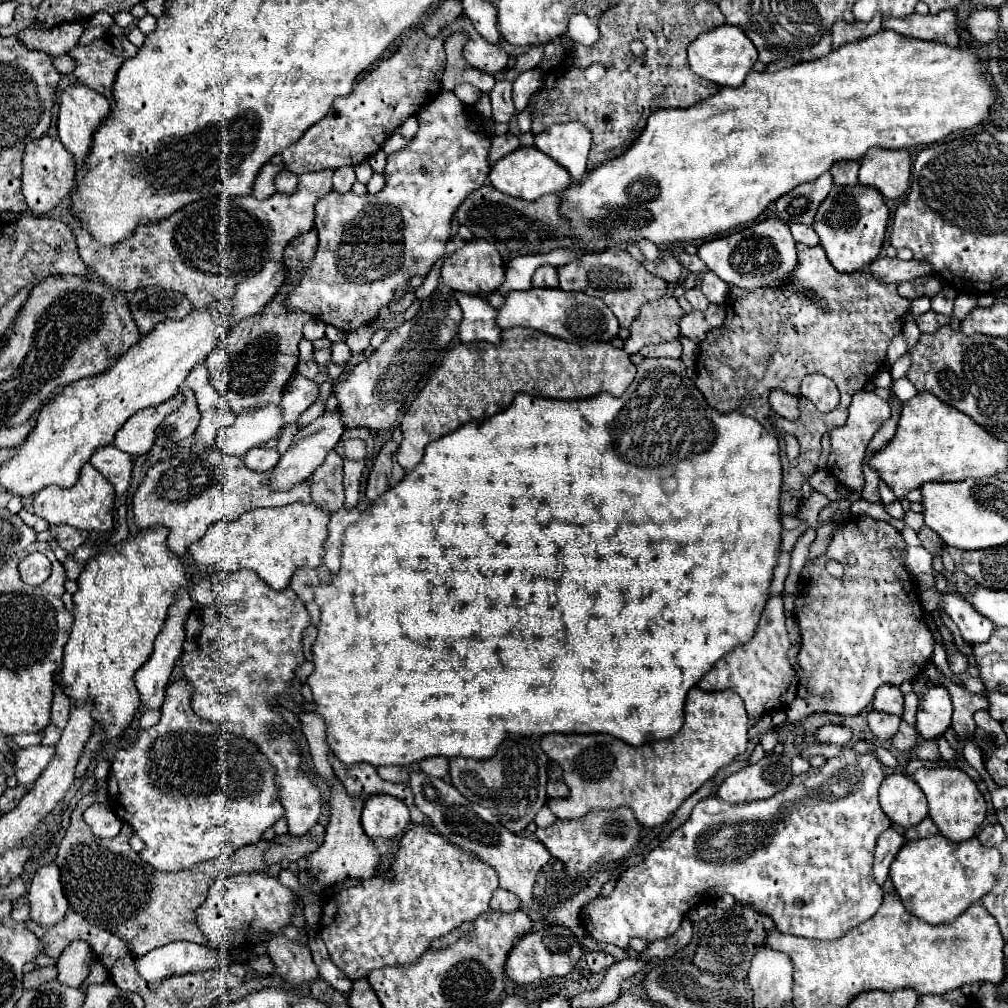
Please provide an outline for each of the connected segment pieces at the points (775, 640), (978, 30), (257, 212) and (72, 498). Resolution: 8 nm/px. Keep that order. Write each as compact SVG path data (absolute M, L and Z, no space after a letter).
M775 595L765 605L755 639L749 645L737 647L733 653L719 659L711 667L711 671L703 675L703 679L699 681L697 687L703 691L733 689L743 699L751 723L757 723L765 713L775 711L775 709L783 709L797 697L799 677L797 677L795 669L791 667L789 659L785 659L781 653L787 647L791 647L791 643L787 639L787 629L785 629L783 599L781 599L781 595Z
M977 9L971 13L971 17L967 19L967 29L971 31L971 35L981 41L981 43L989 43L991 39L995 39L997 29L999 29L999 11L997 9Z
M331 169L303 173L293 195L275 193L265 201L249 195L211 195L185 205L163 221L139 225L131 237L117 245L103 245L91 239L91 233L77 217L67 217L67 223L77 239L81 259L109 289L133 293L139 287L157 285L183 293L193 309L203 309L223 297L231 297L239 281L257 275L263 263L279 261L293 237L313 229L315 203L331 191L331 177Z
M83 465L81 469L81 481L77 481L73 487L63 489L57 485L49 485L41 489L33 499L33 511L41 519L45 519L49 525L67 523L75 529L93 529L93 531L111 531L113 529L113 501L115 491L111 483L91 465Z

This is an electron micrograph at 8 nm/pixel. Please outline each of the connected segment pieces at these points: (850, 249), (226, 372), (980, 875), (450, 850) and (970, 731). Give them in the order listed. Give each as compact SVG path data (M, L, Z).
M835 187L829 197L819 205L813 229L817 231L821 245L837 271L853 273L865 269L881 251L885 239L885 227L889 219L889 209L885 199L873 187Z
M277 293L259 315L231 327L229 335L219 339L215 351L207 357L209 381L223 395L233 413L263 407L267 403L279 403L283 387L297 369L297 345L303 337L303 325L311 315L289 313L283 301L285 293Z
M943 835L907 841L897 853L889 877L905 909L929 925L943 925L957 919L969 905L991 891L1001 855L997 849L983 847L977 837L953 843Z
M413 825L405 831L395 861L391 863L391 871L395 873L393 881L383 877L371 877L367 881L359 881L357 885L343 889L335 897L331 897L323 909L321 933L327 945L327 951L335 965L339 965L351 981L367 977L373 969L381 969L387 965L413 963L429 949L433 939L439 939L459 927L463 921L473 921L477 915L490 910L490 899L499 886L496 871L477 857L465 853L463 849L445 841L439 833L429 833L431 829L423 825Z
M933 661L925 667L925 675L929 679L937 679L939 685L945 685L951 691L951 699L953 699L951 727L957 735L961 737L973 735L976 729L976 726L973 725L973 713L977 709L989 709L989 701L985 699L985 695L973 695L973 693L961 689L959 685L955 685L945 675L939 675Z

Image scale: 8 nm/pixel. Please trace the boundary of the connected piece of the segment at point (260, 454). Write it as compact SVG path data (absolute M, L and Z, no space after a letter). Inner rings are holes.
M255 447L249 449L245 455L245 465L253 471L271 471L279 461L277 449L267 449L267 447Z

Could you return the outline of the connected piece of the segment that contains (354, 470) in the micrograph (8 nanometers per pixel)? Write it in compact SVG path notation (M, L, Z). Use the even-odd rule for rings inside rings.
M343 457L345 461L345 509L353 509L359 501L359 481L361 481L361 471L365 467L365 459L353 461Z

